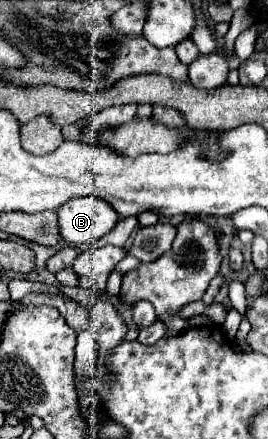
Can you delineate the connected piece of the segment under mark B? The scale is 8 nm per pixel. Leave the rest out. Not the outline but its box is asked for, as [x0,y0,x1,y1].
[58,196,120,244]

